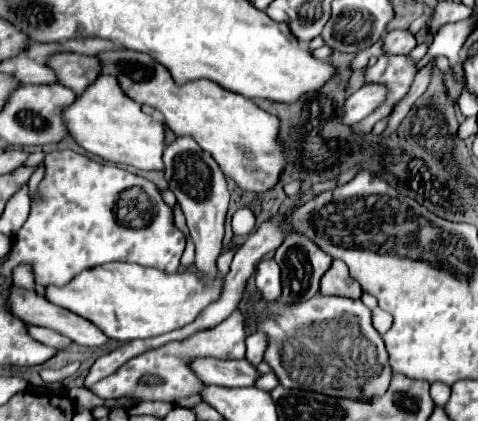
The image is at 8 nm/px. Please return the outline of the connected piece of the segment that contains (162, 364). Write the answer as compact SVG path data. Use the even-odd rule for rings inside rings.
M233 311L233 315L229 315L219 325L215 325L211 329L205 329L205 331L197 331L189 339L169 341L163 347L149 349L149 351L145 351L141 355L135 355L125 365L121 365L113 375L109 375L109 377L101 379L97 385L93 385L91 391L97 397L101 397L101 399L127 397L127 399L137 401L137 403L141 403L141 401L165 401L165 403L177 405L179 399L191 397L191 395L199 395L205 389L201 379L191 369L193 359L197 359L197 357L243 359L245 357L245 337L247 337L247 333L245 333L245 317L243 317L241 311ZM145 375L155 375L155 377L161 379L161 383L145 383L143 381Z

